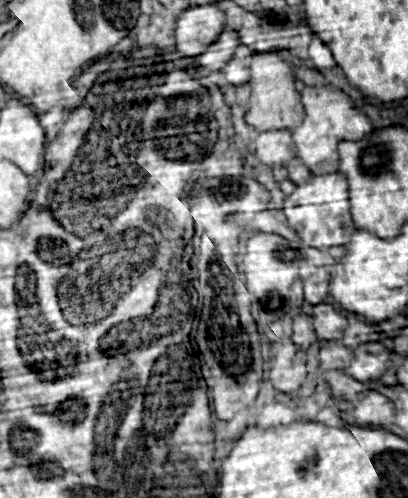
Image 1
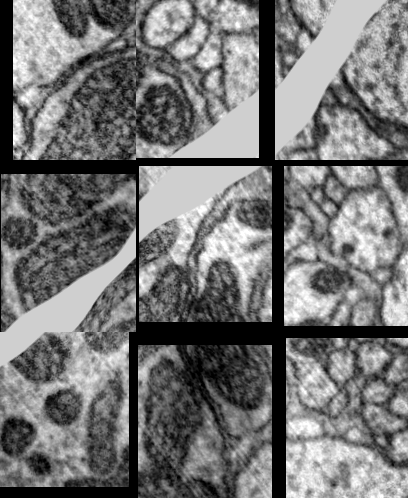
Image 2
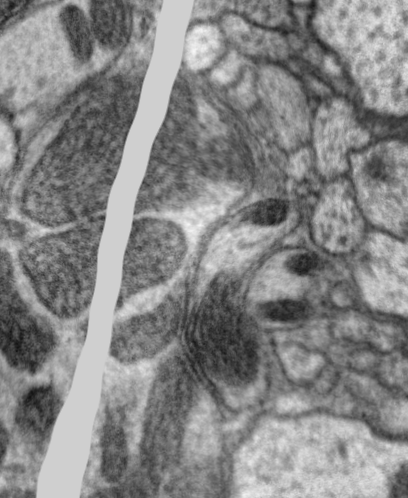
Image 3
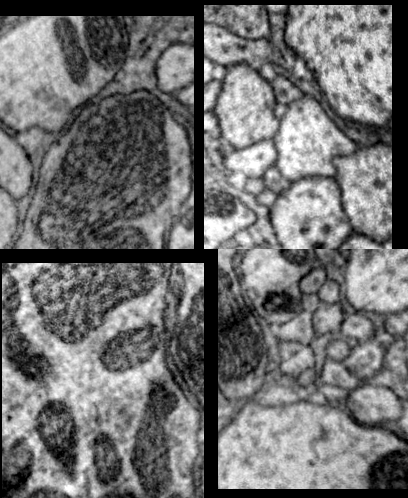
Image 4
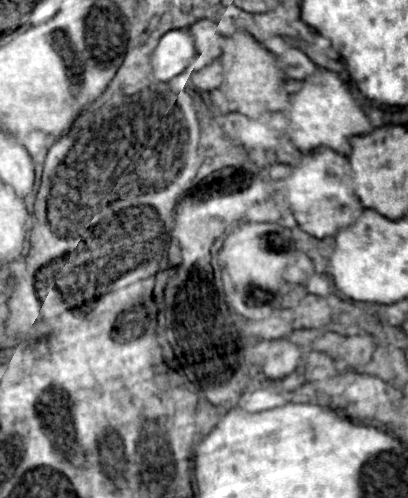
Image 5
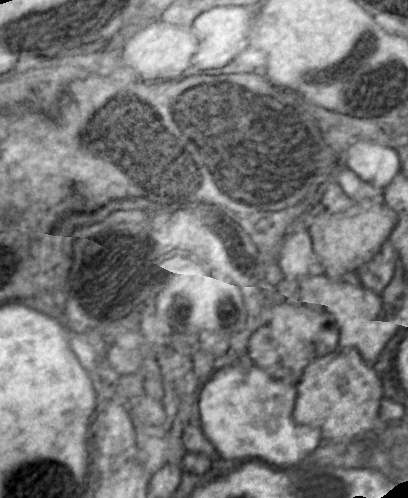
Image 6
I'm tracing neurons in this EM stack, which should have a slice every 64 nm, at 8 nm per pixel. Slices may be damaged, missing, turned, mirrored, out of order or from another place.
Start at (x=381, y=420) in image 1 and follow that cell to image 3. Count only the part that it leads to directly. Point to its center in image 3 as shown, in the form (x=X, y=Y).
(x=397, y=417)

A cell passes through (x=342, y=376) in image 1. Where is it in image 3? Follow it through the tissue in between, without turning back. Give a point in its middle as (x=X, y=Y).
(x=366, y=386)

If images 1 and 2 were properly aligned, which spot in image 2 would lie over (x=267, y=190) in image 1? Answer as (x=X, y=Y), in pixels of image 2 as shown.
(x=313, y=216)

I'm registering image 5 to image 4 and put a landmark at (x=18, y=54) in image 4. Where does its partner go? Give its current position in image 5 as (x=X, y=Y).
(x=17, y=65)

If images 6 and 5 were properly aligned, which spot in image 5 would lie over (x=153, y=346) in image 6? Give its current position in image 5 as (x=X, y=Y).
(x=277, y=330)

